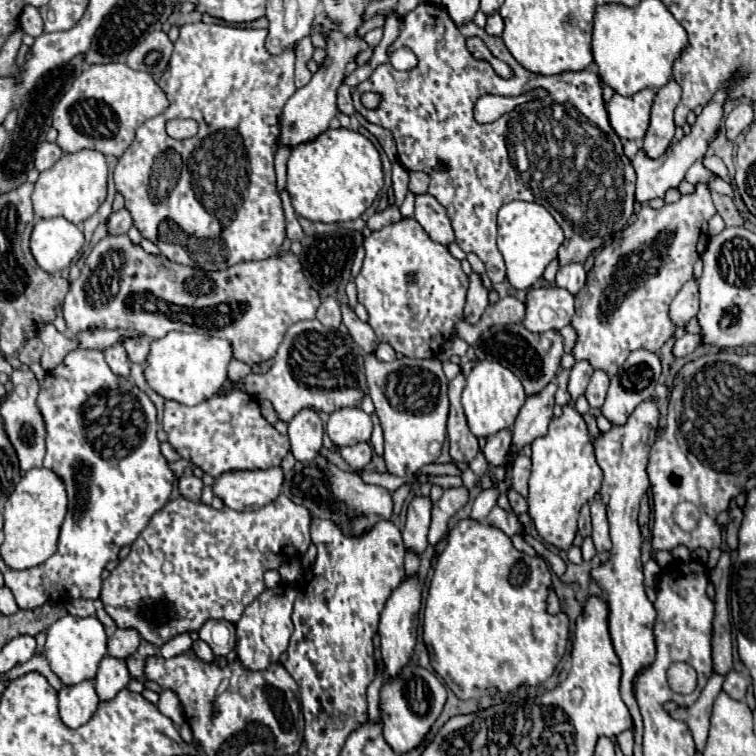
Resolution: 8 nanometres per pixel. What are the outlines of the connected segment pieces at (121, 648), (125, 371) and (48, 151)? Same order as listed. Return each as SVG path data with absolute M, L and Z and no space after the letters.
M117 629L109 637L109 655L127 659L131 653L137 651L139 643L141 643L141 635L137 635L137 631L133 631L133 629Z
M115 343L107 349L103 349L103 355L105 355L105 361L113 373L117 373L121 377L129 375L129 359L127 359L127 353L121 343Z
M45 141L45 143L41 143L41 147L39 147L37 153L35 153L35 167L37 167L39 171L45 171L45 169L49 169L61 155L63 155L63 151L61 151L61 147L57 147L57 143Z

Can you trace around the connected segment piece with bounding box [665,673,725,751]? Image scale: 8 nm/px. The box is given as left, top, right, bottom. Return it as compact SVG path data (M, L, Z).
M713 673L713 675L709 677L705 689L701 691L699 699L695 701L695 705L689 707L689 709L683 709L683 707L679 707L679 705L675 705L675 703L667 703L667 705L665 705L665 709L667 709L673 717L687 721L687 725L689 725L689 729L691 729L691 733L693 733L693 739L695 739L695 745L697 745L699 751L705 749L707 735L709 735L711 707L713 707L715 699L717 699L717 695L719 695L719 691L721 691L723 681L725 681L723 675Z

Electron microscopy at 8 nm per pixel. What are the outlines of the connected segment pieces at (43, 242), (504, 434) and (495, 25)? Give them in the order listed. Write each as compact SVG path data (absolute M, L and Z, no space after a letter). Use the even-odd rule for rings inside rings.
M63 217L37 219L31 233L31 253L37 265L47 273L59 273L83 245L83 233Z
M505 429L505 431L499 431L497 435L487 437L487 445L483 447L483 453L489 463L503 465L505 455L509 453L509 447L511 447L511 429Z
M497 11L487 17L485 31L487 31L489 35L501 35L501 33L503 33L503 19L501 19L501 15L499 15Z

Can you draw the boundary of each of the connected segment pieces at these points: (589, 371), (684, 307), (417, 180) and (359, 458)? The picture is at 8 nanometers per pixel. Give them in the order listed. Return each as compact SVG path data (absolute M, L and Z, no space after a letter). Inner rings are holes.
M577 361L571 369L571 377L569 377L569 393L571 393L571 399L575 401L579 395L585 393L585 387L593 375L593 367L589 361Z
M691 279L673 299L669 307L669 317L673 319L675 327L685 327L687 321L697 315L697 311L699 311L699 291L697 291L697 283Z
M417 171L417 173L411 173L409 177L411 177L411 181L409 181L409 189L411 189L415 195L417 195L417 193L427 193L429 177L427 177L425 173Z
M357 443L351 447L337 447L337 451L349 463L349 467L355 471L361 471L371 461L371 445L369 443Z

